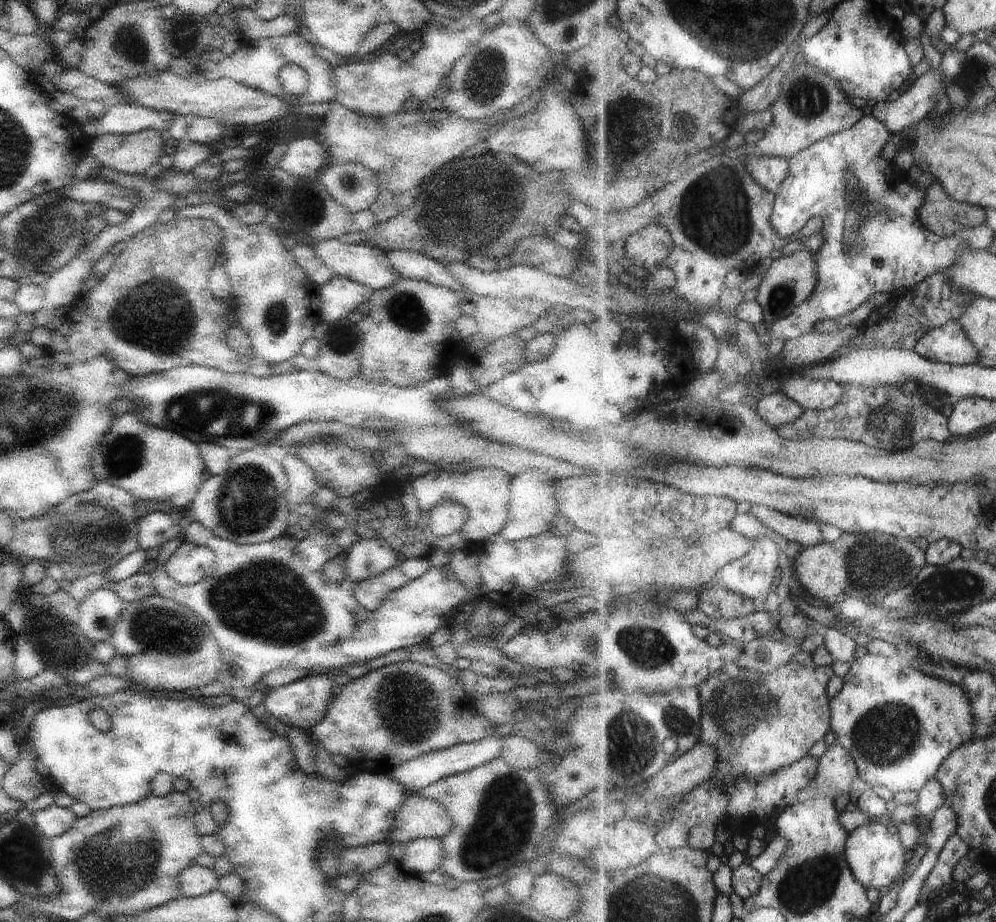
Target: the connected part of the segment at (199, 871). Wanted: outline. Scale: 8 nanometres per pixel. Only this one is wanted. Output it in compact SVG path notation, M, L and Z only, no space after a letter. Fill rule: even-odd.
M191 864L180 873L179 894L185 897L201 897L219 888L220 878L213 869Z

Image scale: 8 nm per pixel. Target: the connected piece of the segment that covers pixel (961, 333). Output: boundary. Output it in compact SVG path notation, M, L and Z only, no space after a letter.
M960 321L931 330L914 351L924 358L953 365L971 365L979 360L980 349Z

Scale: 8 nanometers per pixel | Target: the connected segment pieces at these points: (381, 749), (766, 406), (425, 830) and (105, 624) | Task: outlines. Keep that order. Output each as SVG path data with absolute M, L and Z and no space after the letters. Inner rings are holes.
M399 661L372 670L358 680L352 680L348 686L338 688L324 718L310 732L326 752L341 754L359 772L389 775L401 762L423 754L449 749L457 744L478 742L486 737L501 737L497 728L490 717L476 711L474 699L466 693L460 678L446 673L440 666Z
M784 390L773 392L762 398L758 414L778 432L786 423L796 422L807 408L792 400Z
M420 793L408 795L404 806L396 812L389 836L390 844L401 844L424 837L442 840L452 829L452 817L444 805Z
M108 587L96 589L80 604L80 630L93 642L108 641L124 601Z

